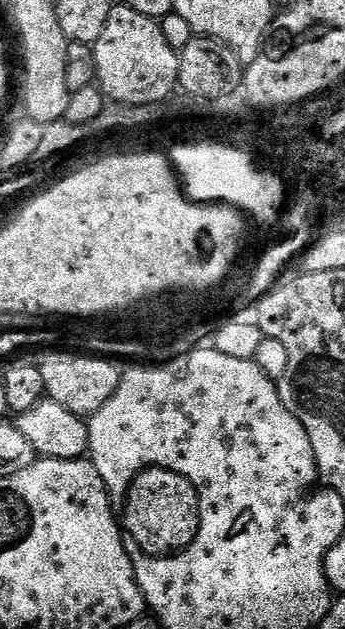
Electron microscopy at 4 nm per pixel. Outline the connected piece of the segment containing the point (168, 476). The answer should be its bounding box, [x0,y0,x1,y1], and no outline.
[123,466,201,557]

